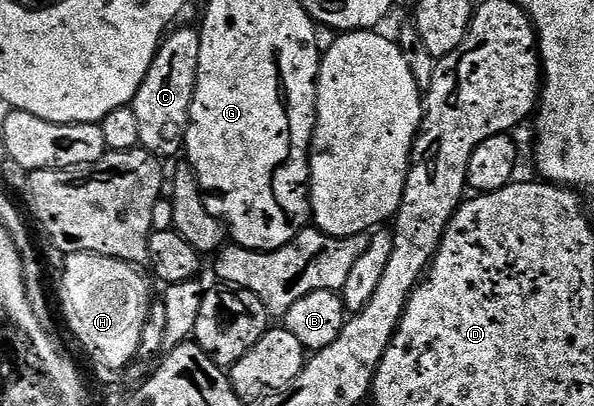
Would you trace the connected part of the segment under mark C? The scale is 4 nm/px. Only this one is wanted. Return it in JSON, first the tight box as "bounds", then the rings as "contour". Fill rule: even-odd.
{"bounds":[131,28,199,159],"contour":[[[173,28],[161,40],[160,48],[156,50],[156,54],[152,60],[152,66],[148,68],[146,79],[142,79],[142,87],[138,87],[136,98],[131,103],[134,116],[138,118],[140,145],[144,150],[152,153],[153,156],[159,159],[181,156],[184,148],[184,140],[186,139],[186,131],[188,130],[190,107],[192,106],[194,91],[196,90],[196,80],[198,79],[199,28],[175,29]]]}

